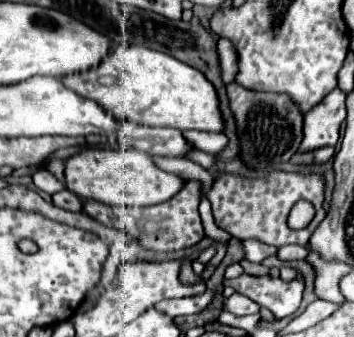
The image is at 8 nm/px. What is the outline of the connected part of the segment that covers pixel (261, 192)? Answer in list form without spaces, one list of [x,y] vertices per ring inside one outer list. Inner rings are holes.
[[[270,171],[266,177],[250,179],[236,173],[218,173],[206,193],[212,203],[216,225],[228,231],[232,237],[246,241],[257,239],[272,247],[284,245],[308,245],[314,229],[326,217],[324,211],[324,189],[326,181],[320,173],[288,173],[288,171]],[[300,199],[310,201],[316,207],[316,213],[310,225],[304,229],[290,229],[288,215],[292,205]]]

